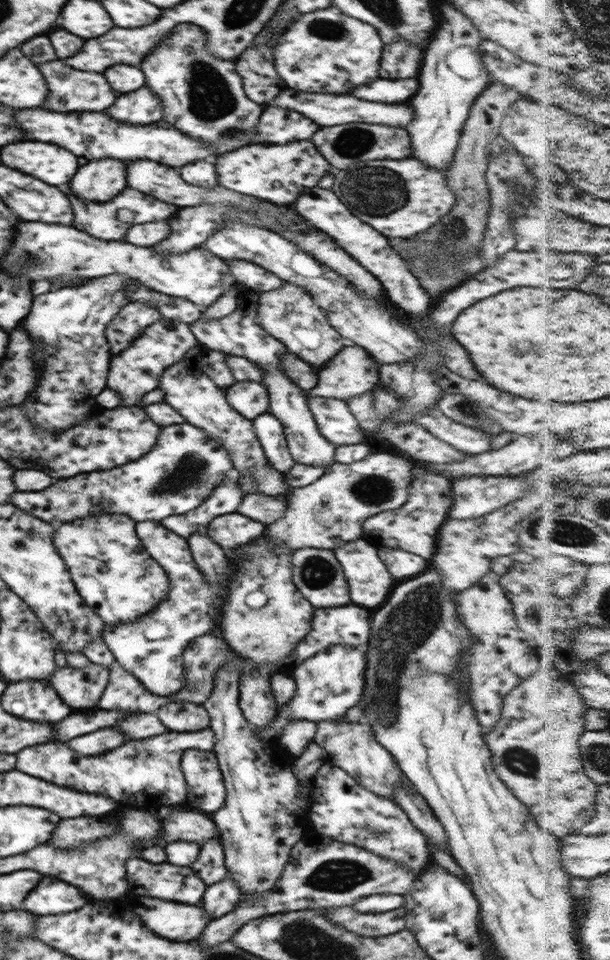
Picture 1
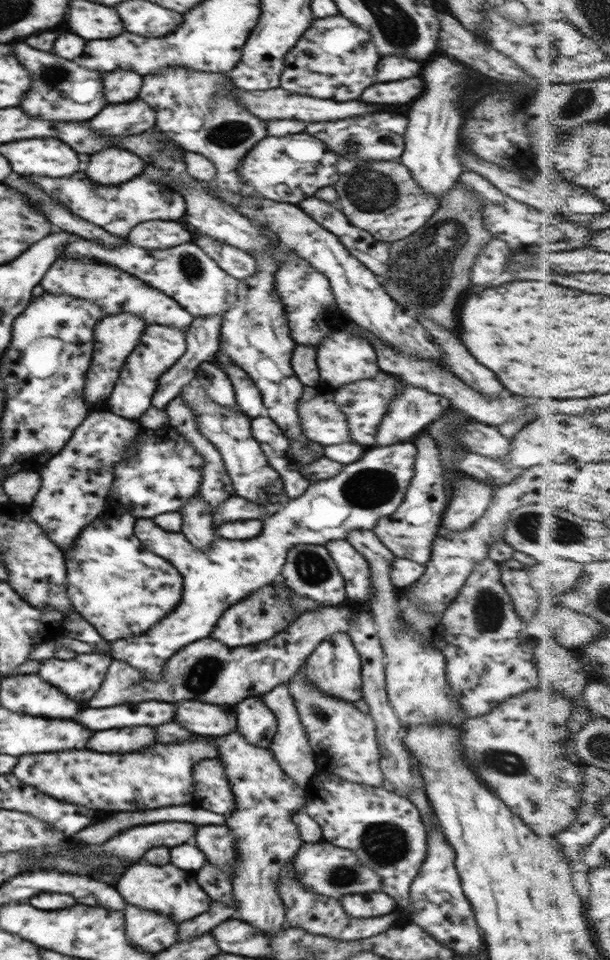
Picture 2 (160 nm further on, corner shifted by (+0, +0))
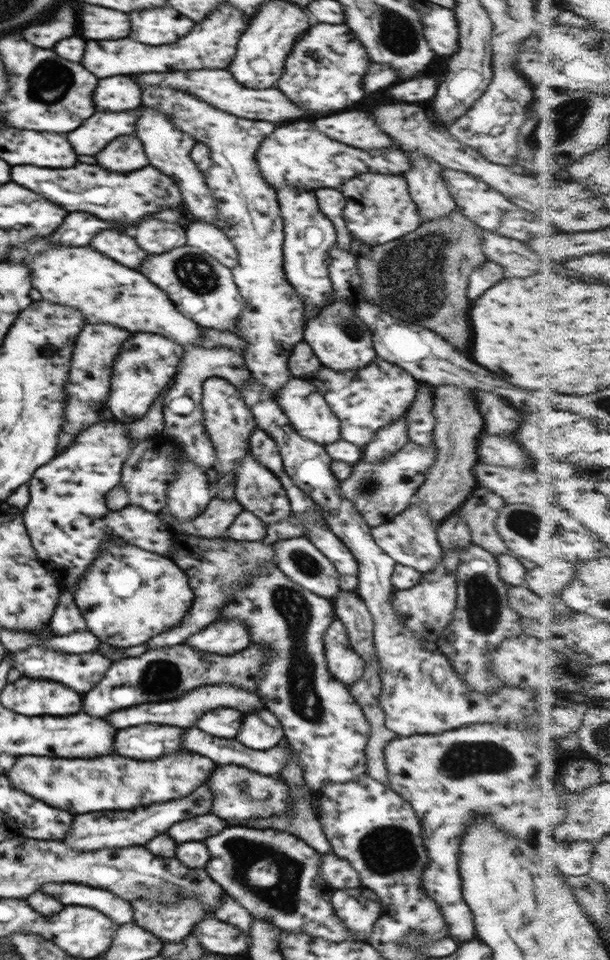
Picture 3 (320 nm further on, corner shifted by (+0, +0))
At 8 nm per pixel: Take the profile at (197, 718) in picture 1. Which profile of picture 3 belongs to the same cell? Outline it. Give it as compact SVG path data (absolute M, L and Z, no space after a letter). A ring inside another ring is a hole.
M216 708L208 714L204 714L198 722L196 728L204 730L206 734L218 738L234 738L238 734L243 722L244 714L232 708Z

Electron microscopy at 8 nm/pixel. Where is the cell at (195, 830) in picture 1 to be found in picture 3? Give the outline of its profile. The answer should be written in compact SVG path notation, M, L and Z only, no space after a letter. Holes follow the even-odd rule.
M234 824L224 828L218 836L208 838L206 846L210 850L210 862L206 863L205 869L210 878L220 884L234 900L238 900L254 919L269 920L282 931L309 934L332 942L350 941L353 937L353 932L334 913L331 900L334 888L319 875L323 855L300 838L276 829L256 830Z

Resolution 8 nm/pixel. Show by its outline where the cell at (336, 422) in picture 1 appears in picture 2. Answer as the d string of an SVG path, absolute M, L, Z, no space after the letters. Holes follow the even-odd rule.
M316 384L314 387L303 388L302 396L297 406L304 436L324 447L353 442L349 435L350 428L348 427L348 421L346 421L344 412L340 410L340 407L333 398L333 392L323 391L322 387Z

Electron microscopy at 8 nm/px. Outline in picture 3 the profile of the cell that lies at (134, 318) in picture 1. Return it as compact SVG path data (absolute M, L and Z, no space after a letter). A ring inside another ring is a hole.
M87 324L82 332L75 338L72 352L72 367L70 367L68 380L65 382L67 401L65 402L64 426L58 436L57 454L62 454L69 444L72 444L82 431L100 423L110 421L113 414L108 408L107 400L110 392L111 367L116 354L120 352L122 343L132 333L124 331L110 324Z

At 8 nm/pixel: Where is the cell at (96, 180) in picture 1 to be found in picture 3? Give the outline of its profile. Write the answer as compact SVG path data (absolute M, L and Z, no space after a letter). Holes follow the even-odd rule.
M134 134L120 136L112 140L100 154L98 164L112 172L132 172L148 166L148 157L144 156L144 147Z

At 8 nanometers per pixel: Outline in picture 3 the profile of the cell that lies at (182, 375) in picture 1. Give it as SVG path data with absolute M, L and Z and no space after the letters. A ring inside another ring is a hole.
M249 450L233 471L235 472L235 500L243 506L244 511L253 512L267 525L283 522L291 516L291 502L280 479L265 466L256 462L255 456Z

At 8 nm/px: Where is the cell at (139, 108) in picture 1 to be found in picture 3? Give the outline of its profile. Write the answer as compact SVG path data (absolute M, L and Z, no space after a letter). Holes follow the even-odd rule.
M140 110L132 112L96 112L66 138L78 156L94 156L108 142L122 134L136 132Z

